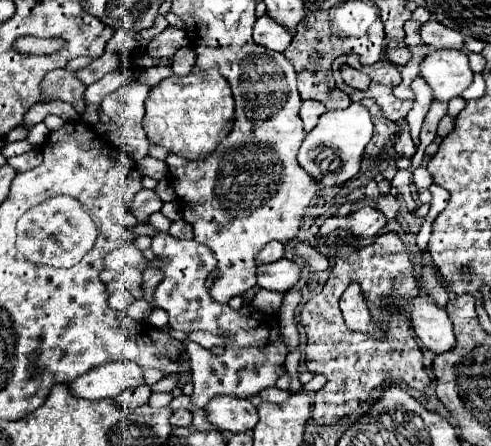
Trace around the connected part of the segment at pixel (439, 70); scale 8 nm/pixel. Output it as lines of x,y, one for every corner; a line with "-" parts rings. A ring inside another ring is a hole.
440,49
426,55
420,63
420,77
432,87
434,99
450,101
472,83
468,55
462,49

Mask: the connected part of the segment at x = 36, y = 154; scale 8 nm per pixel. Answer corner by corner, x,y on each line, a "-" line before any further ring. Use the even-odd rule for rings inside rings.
28,151
24,155
18,155
18,157
10,157
8,163
16,169
16,171
28,171
28,169
34,169
36,165
42,163
42,157
40,157
40,151

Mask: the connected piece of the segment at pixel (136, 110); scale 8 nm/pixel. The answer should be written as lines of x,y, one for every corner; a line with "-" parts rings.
130,81
126,85
122,85
120,89
116,89
114,93
108,95
108,101
102,101
102,109
106,115
110,115
110,119
118,125
120,129
121,140
124,141
123,151
130,153
134,161
140,161
148,155
148,147
150,147
150,141
142,129
142,117
144,117
144,101
150,93
150,87
146,83
140,83
140,81

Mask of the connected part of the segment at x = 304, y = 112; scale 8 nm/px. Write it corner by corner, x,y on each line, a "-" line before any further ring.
304,101
302,109
300,109
300,117
304,121
304,131
310,131
312,127
316,127
316,121
324,111
326,111
326,107
320,101

